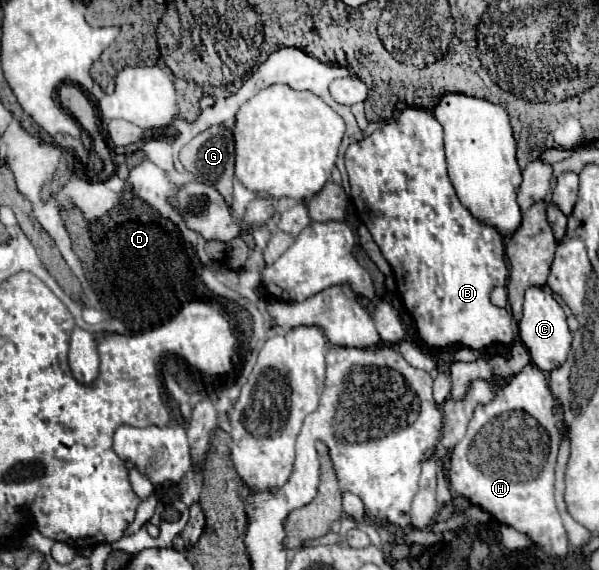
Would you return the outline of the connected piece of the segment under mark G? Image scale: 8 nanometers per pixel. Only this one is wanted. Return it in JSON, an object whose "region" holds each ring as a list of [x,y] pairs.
{"region":[[[212,126],[208,130],[204,130],[202,134],[198,134],[196,138],[192,138],[182,150],[180,150],[180,162],[182,166],[196,176],[196,180],[214,186],[224,200],[228,202],[228,206],[232,208],[232,178],[234,178],[234,140],[232,140],[232,132],[224,126]]]}

